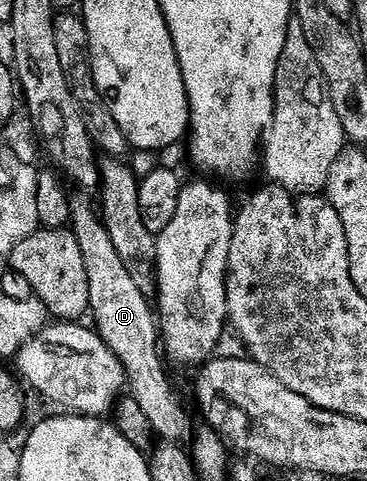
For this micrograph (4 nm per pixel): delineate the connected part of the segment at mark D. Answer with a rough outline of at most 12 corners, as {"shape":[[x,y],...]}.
{"shape":[[74,196],[96,333],[164,441],[194,436],[159,321],[98,206]]}

